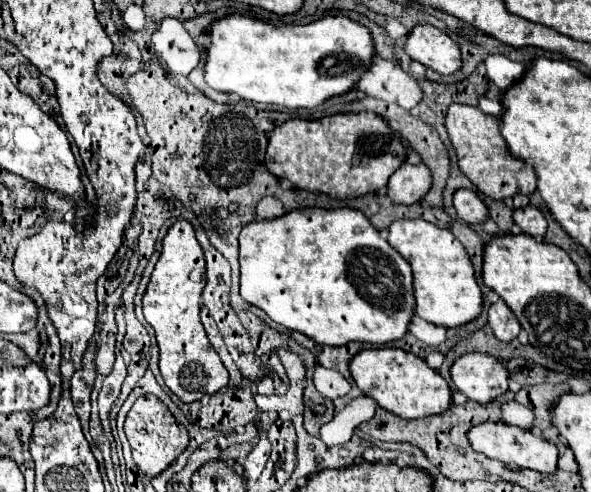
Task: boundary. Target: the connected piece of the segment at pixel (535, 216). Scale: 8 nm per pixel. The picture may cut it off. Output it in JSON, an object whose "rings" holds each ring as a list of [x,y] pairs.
{"rings":[[[525,206],[525,208],[515,210],[513,220],[525,234],[529,234],[533,238],[543,236],[547,230],[547,220],[535,206]]]}

